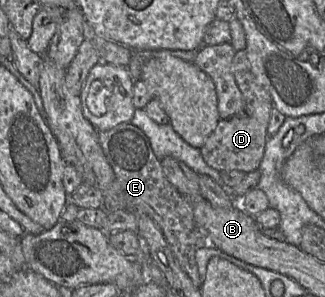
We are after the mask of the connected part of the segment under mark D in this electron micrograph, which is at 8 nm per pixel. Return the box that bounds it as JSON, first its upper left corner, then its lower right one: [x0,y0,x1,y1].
[200,51,274,173]

